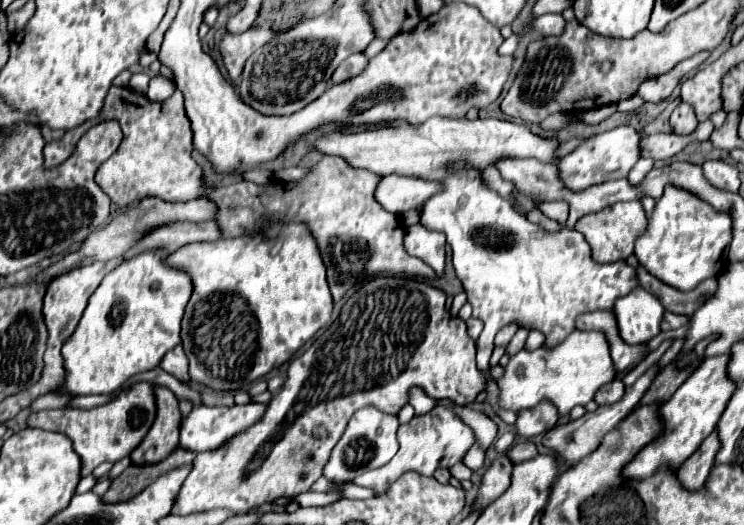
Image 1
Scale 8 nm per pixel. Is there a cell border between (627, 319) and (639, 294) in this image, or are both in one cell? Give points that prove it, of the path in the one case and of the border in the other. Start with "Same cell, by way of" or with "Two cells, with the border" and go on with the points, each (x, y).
Same cell, by way of (625, 317)

